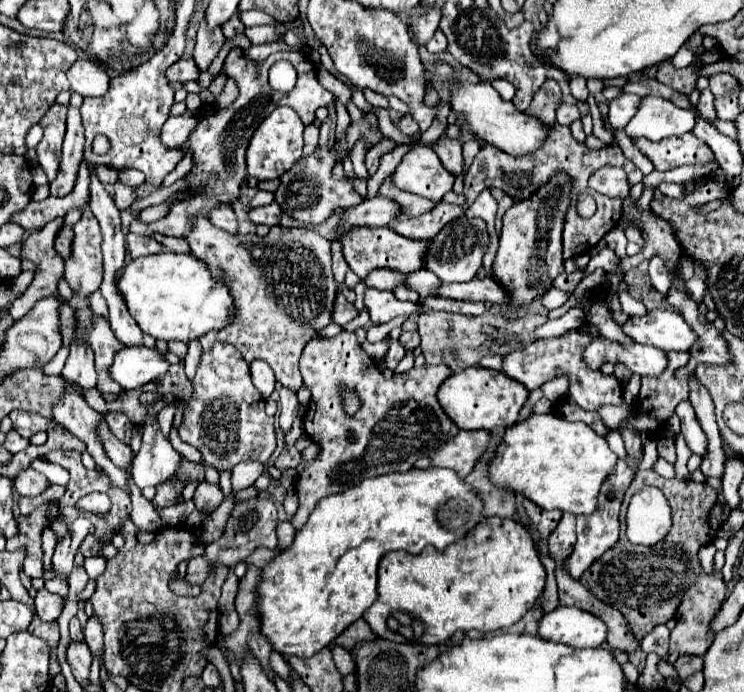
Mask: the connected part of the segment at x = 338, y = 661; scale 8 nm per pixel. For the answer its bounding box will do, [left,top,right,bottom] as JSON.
[333,647,355,675]

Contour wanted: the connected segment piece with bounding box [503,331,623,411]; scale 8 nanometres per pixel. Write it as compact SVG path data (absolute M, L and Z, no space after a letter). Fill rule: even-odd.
M569 331L559 339L539 339L525 349L511 351L503 357L503 373L515 381L519 381L527 391L533 391L547 383L557 375L569 375L571 399L585 411L597 411L603 405L621 405L623 403L623 389L615 375L605 377L601 371L591 371L583 361L583 349L593 339L589 335L581 335L577 331Z

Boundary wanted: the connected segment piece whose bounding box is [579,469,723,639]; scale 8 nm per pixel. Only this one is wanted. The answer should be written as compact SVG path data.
M637 471L633 483L627 489L623 507L627 507L633 493L641 491L645 485L655 485L663 491L673 509L671 531L655 547L637 547L631 545L621 529L619 541L605 551L583 575L581 583L603 603L615 607L623 613L629 623L631 633L637 639L643 639L655 625L667 623L675 617L677 605L687 591L689 583L697 577L697 551L711 543L721 529L721 505L717 493L707 483L665 479L655 471Z

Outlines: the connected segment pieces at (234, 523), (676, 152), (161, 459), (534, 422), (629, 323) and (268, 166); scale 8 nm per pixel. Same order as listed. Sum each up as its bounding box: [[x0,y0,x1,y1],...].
[[187,497,277,585],[631,133,713,171],[133,417,181,489],[487,413,617,515],[621,311,697,351],[247,107,303,181]]

